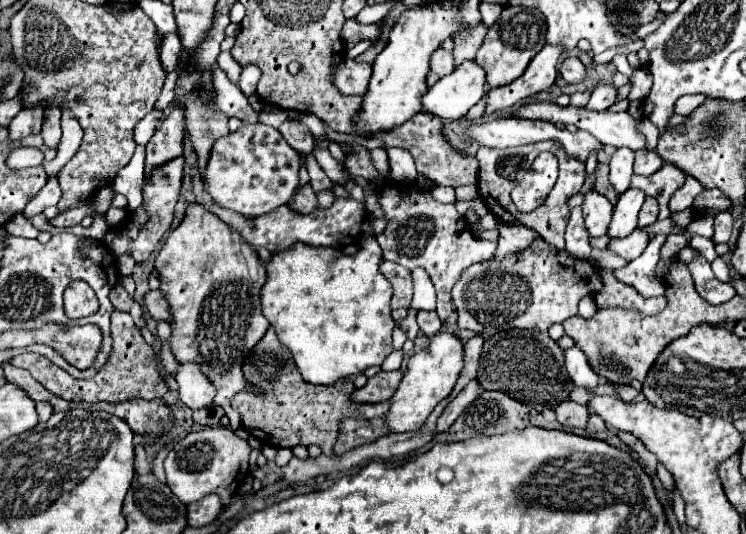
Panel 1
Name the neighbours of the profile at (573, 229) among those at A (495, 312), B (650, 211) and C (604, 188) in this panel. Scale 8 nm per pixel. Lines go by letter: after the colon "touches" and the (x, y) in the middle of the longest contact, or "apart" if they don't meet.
A: touches (575, 257)
B: apart
C: apart

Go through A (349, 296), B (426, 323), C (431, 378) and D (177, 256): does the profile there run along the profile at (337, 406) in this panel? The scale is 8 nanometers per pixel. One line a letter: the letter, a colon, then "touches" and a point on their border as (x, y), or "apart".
A: touches (296, 365)
B: apart
C: touches (389, 408)
D: touches (246, 377)

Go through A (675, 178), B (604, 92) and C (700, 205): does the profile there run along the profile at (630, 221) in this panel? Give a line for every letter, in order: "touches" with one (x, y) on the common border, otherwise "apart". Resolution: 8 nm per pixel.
A: touches (640, 189)
B: apart
C: apart

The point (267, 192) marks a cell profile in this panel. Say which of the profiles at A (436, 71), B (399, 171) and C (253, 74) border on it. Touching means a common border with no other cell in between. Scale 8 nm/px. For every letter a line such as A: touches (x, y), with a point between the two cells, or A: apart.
A: apart
B: apart
C: apart

